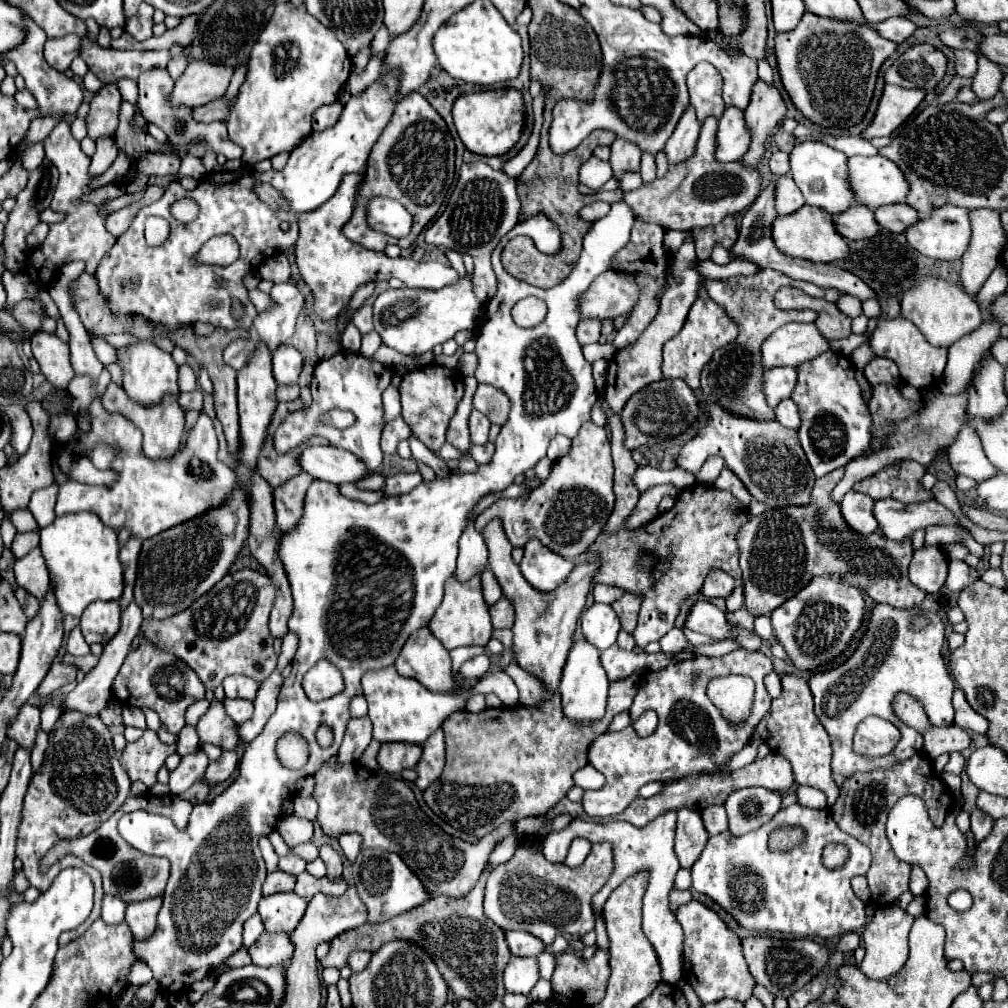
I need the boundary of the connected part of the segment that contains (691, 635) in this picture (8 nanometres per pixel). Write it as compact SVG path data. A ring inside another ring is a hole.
M685 627L682 628L687 640L692 645L702 645L702 644L714 644L716 643L715 640L711 639L707 635L699 634L694 631L691 631Z

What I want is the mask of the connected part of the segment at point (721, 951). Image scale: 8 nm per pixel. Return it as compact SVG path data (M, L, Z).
M689 901L681 905L675 913L677 921L685 931L685 961L683 961L683 977L695 989L695 993L705 1003L713 1003L725 997L737 999L745 1003L753 995L753 987L757 985L747 969L747 963L741 953L739 937L733 929L725 925L725 921L709 907L699 901Z

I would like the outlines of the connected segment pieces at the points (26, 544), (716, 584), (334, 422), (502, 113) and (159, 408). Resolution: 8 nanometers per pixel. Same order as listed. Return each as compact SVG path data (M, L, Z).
M39 531L17 533L13 539L13 545L11 545L11 553L15 555L15 559L21 559L23 555L27 555L37 545L39 545Z
M711 571L709 577L705 579L705 585L701 589L701 593L707 597L707 599L727 599L735 589L735 579L729 577L727 573L723 571Z
M333 409L333 411L328 411L323 415L322 421L335 428L345 429L355 423L355 417L349 411L337 411L337 409Z
M513 87L477 91L457 97L451 113L455 129L469 151L479 155L503 155L519 141L523 127L523 97Z
M111 383L103 393L103 407L107 411L125 413L143 431L143 453L147 457L165 459L165 457L173 457L177 453L183 431L185 431L185 411L179 405L179 395L165 397L165 401L159 401L159 405L137 405L137 401L129 401L129 397L125 397L125 391L121 385Z

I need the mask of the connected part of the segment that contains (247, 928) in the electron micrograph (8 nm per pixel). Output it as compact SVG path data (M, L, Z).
M255 913L251 919L247 919L245 921L245 925L243 925L243 947L251 947L259 937L261 937L261 933L263 933L265 929L263 929L263 921L261 921L261 917Z

